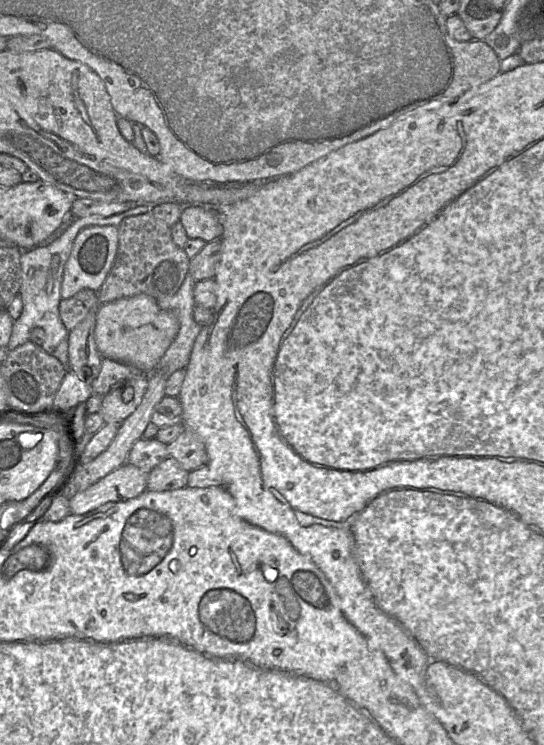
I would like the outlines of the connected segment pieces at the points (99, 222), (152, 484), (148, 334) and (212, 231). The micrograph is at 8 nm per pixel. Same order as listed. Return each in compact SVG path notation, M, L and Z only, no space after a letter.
M148 204L138 205L109 217L90 215L86 217L74 218L69 221L66 229L55 240L46 246L35 246L28 250L22 250L20 263L22 279L19 296L22 300L22 312L14 320L12 333L7 345L7 350L13 350L30 340L30 331L34 327L41 327L45 331L45 340L41 347L47 353L56 357L66 369L68 369L68 330L62 323L59 314L59 303L61 300L61 283L63 278L64 266L70 256L74 240L77 234L89 226L117 226L121 221L130 216L147 213L152 206Z
M167 457L147 474L147 490L163 492L187 486L189 472Z
M141 293L100 304L96 313L94 337L102 357L133 365L144 373L151 373L157 368L178 330L177 317L170 311L160 309L153 297Z
M189 205L183 207L179 222L188 238L199 238L206 242L220 239L222 225L211 207Z

